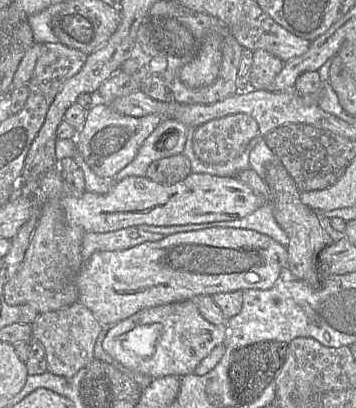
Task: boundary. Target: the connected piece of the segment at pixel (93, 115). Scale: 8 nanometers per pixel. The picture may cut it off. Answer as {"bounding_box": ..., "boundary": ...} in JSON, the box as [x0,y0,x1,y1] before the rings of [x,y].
{"bounding_box":[77,104,172,178],"boundary":[[[98,104],[87,112],[86,120],[78,131],[77,150],[97,176],[113,178],[134,159],[144,140],[164,119],[172,118],[159,114],[142,117],[121,115],[110,106]]]}

